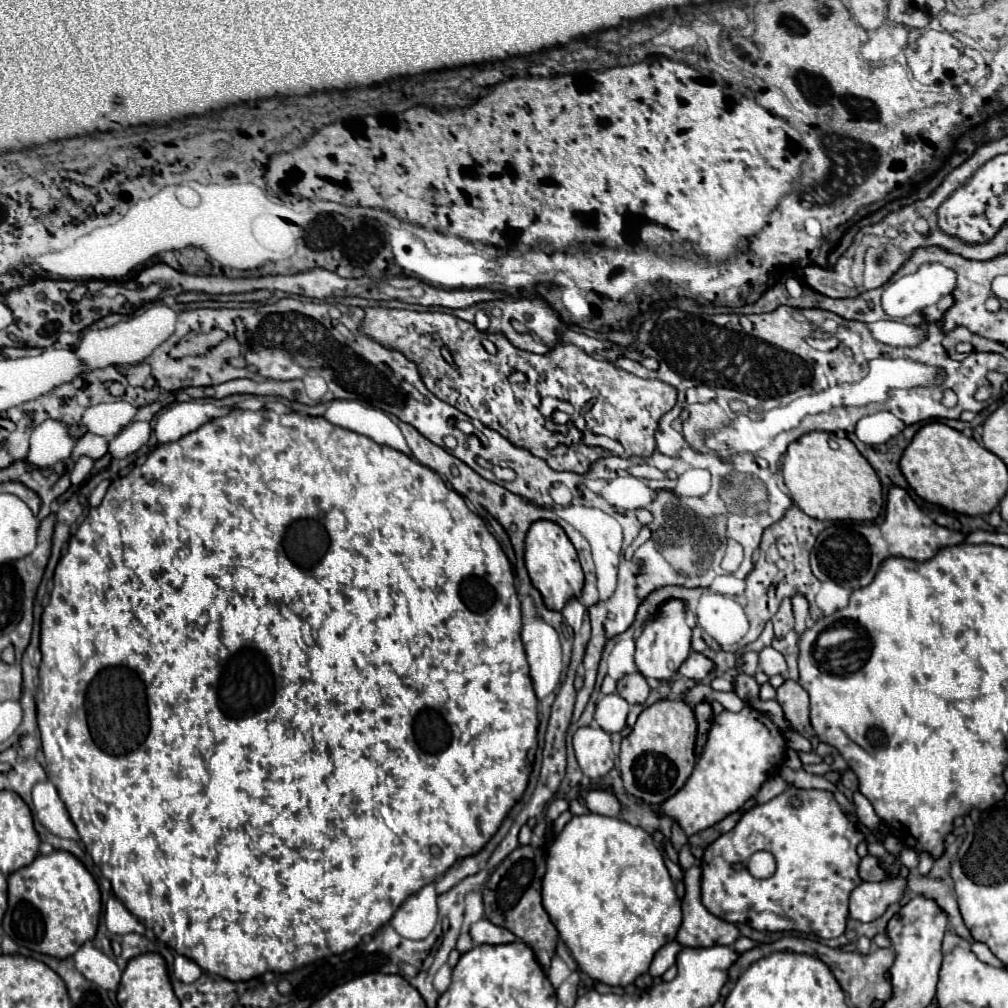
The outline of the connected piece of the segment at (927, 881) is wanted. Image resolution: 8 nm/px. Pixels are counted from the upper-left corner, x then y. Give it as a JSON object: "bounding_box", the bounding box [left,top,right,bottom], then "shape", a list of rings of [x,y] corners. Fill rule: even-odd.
{"bounding_box":[908,873,972,941],"shape":[[[910,873],[908,889],[918,893],[918,895],[924,895],[924,897],[934,897],[938,901],[938,905],[942,905],[942,909],[946,909],[946,913],[950,917],[952,931],[956,935],[960,935],[964,941],[972,941],[964,921],[960,919],[960,911],[958,911],[954,893],[952,893],[952,889],[942,879],[930,879],[930,877],[922,877],[918,873]]]}

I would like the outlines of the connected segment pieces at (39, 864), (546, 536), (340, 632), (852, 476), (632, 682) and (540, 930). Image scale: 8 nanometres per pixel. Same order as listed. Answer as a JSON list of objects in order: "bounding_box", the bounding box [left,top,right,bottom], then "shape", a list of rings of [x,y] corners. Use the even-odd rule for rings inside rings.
[{"bounding_box":[2,851,100,959],"shape":[[[68,851],[38,855],[30,865],[8,877],[8,911],[2,927],[18,945],[66,959],[96,935],[100,919],[100,891],[88,869]]]},{"bounding_box":[526,519,584,611],"shape":[[[538,519],[530,525],[526,533],[526,569],[532,583],[542,593],[548,609],[562,611],[562,607],[570,597],[580,597],[584,585],[584,573],[574,545],[570,543],[570,539],[566,537],[564,529],[558,523]]]},{"bounding_box":[36,409,538,981],"shape":[[[232,409],[228,415],[210,419],[208,423],[204,423],[202,427],[198,427],[196,431],[184,435],[182,439],[174,443],[158,445],[146,457],[144,465],[134,467],[128,475],[112,481],[102,503],[98,507],[90,507],[86,519],[70,537],[68,551],[60,557],[56,565],[54,589],[50,593],[48,607],[44,607],[42,625],[40,625],[42,663],[40,663],[40,685],[36,693],[36,709],[38,709],[38,725],[42,733],[42,751],[46,757],[45,770],[48,779],[56,785],[58,795],[64,801],[72,823],[78,829],[80,841],[84,843],[86,851],[92,855],[94,863],[100,867],[102,875],[112,883],[114,895],[128,907],[130,913],[134,913],[140,919],[140,923],[146,929],[154,931],[154,935],[160,941],[168,943],[176,953],[182,953],[184,957],[190,957],[192,961],[196,961],[206,973],[216,973],[230,981],[250,981],[256,975],[264,975],[266,971],[288,973],[296,967],[316,961],[318,951],[328,953],[328,955],[344,953],[356,947],[366,935],[376,933],[382,925],[390,921],[398,905],[408,895],[416,893],[428,883],[434,883],[436,877],[448,871],[452,863],[456,863],[458,859],[478,853],[490,841],[490,837],[498,831],[502,819],[508,815],[514,803],[520,801],[520,797],[524,795],[530,773],[532,773],[534,755],[538,749],[538,739],[536,739],[538,699],[532,689],[530,669],[526,663],[522,641],[520,641],[520,629],[522,629],[520,617],[522,617],[520,601],[514,589],[512,565],[506,553],[502,551],[496,537],[486,529],[484,521],[468,509],[464,497],[456,493],[452,487],[448,487],[436,471],[424,467],[422,463],[414,461],[412,457],[392,447],[378,445],[364,435],[336,427],[324,417],[312,417],[312,415],[300,415],[300,413],[278,415],[270,409],[260,409],[260,411]],[[484,579],[486,579],[486,611],[484,611]],[[242,597],[246,597],[246,601],[254,601],[254,609],[262,609],[262,617],[266,617],[266,625],[270,625],[270,641],[266,641],[266,645],[258,641],[258,633],[254,633],[254,621],[250,621],[250,605],[246,605]],[[432,845],[438,845],[442,849],[442,857],[434,857],[430,853]]]},{"bounding_box":[784,431,882,521],"shape":[[[810,431],[790,443],[784,453],[784,483],[792,501],[810,517],[820,521],[872,521],[882,509],[882,485],[872,465],[850,439],[838,439],[838,449],[828,445],[830,433]]]},{"bounding_box":[618,671,650,705],"shape":[[[636,671],[636,673],[624,675],[624,677],[618,681],[618,693],[620,693],[620,697],[624,697],[630,705],[634,705],[634,703],[646,703],[648,693],[650,693],[650,687],[648,687],[644,675],[642,675],[640,671]]]},{"bounding_box":[482,845,558,971],"shape":[[[530,845],[516,847],[488,877],[482,893],[484,893],[486,917],[492,923],[512,931],[518,939],[522,939],[526,945],[530,945],[538,963],[544,967],[544,971],[548,971],[550,959],[552,959],[550,953],[556,953],[558,931],[552,925],[548,913],[544,911],[542,899],[540,899],[540,883],[542,883],[544,871],[546,871],[546,867],[544,867],[542,849],[536,849]]]}]

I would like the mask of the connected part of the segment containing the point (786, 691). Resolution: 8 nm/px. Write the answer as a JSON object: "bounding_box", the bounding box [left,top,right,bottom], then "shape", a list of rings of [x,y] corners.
{"bounding_box":[778,679,812,733],"shape":[[[786,679],[778,687],[778,703],[784,709],[786,719],[792,723],[792,727],[800,733],[812,729],[810,727],[810,711],[808,711],[808,693],[802,689],[798,681]]]}

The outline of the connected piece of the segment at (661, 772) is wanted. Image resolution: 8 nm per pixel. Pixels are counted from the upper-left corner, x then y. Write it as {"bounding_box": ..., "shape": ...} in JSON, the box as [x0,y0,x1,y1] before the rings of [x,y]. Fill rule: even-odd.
{"bounding_box":[618,699,696,805],"shape":[[[662,699],[646,707],[630,735],[622,739],[618,769],[624,781],[626,793],[648,805],[660,805],[672,795],[676,795],[688,781],[696,755],[696,717],[688,703],[682,699]]]}

